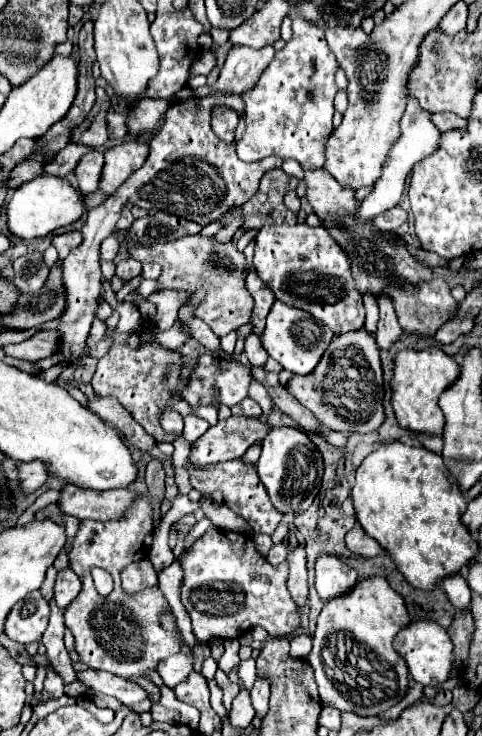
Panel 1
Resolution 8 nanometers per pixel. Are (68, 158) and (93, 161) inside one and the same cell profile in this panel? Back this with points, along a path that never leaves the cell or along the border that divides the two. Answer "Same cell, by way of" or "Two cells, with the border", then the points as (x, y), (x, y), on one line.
Two cells, with the border (74, 171), (76, 169), (76, 166), (80, 163), (80, 160), (93, 149)

